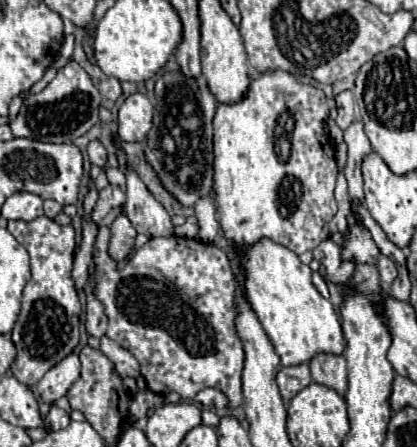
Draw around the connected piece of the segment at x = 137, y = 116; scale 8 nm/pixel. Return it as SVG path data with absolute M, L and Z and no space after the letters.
M142 93L130 95L118 111L118 137L122 141L144 141L154 117L154 105Z

